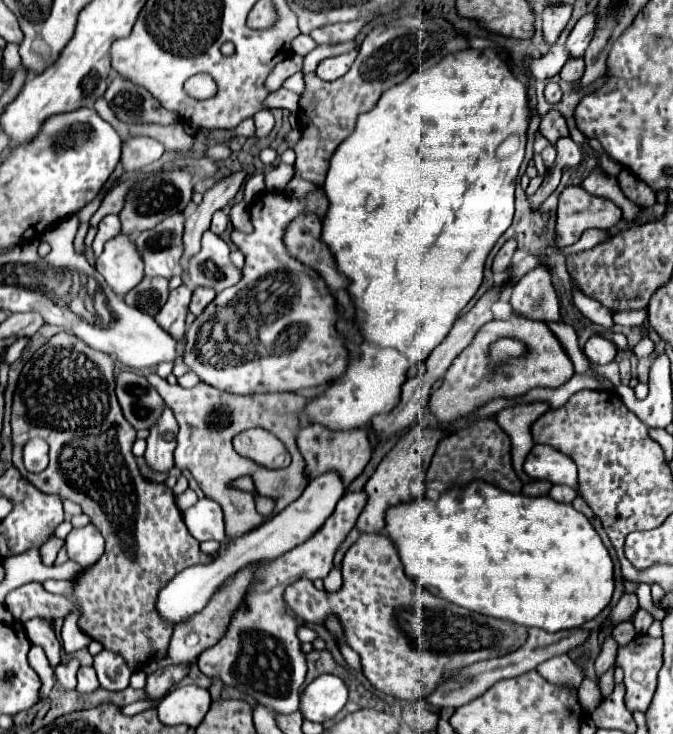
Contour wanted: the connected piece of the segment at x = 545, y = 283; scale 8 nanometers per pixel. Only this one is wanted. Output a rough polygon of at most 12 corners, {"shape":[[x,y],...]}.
{"shape":[[548,267],[526,273],[510,305],[528,319],[560,321]]}

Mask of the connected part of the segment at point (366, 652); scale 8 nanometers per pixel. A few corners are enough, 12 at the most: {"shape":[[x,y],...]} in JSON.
{"shape":[[362,533],[342,589],[300,579],[306,623],[338,617],[366,679],[424,699],[444,673],[502,657],[526,627],[462,609]]}

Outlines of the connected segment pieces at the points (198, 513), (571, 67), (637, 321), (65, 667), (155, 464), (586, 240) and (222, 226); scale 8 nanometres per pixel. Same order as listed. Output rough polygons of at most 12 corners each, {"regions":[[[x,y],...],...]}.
{"regions":[[[204,497],[184,511],[198,541],[226,541],[224,515]],[[583,57],[568,59],[559,76],[567,82],[580,79]],[[647,308],[613,313],[615,324],[642,325]],[[78,659],[60,663],[54,673],[64,689],[76,687]],[[166,407],[150,429],[144,459],[150,469],[174,467],[178,423]],[[598,229],[584,231],[578,243],[564,247],[564,253],[592,249],[608,239],[608,233]],[[214,213],[210,231],[222,235],[228,227],[228,215]]]}

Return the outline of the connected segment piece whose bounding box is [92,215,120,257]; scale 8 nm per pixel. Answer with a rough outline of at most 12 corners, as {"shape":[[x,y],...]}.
{"shape":[[106,215],[92,243],[98,257],[104,243],[120,233],[118,215]]}

